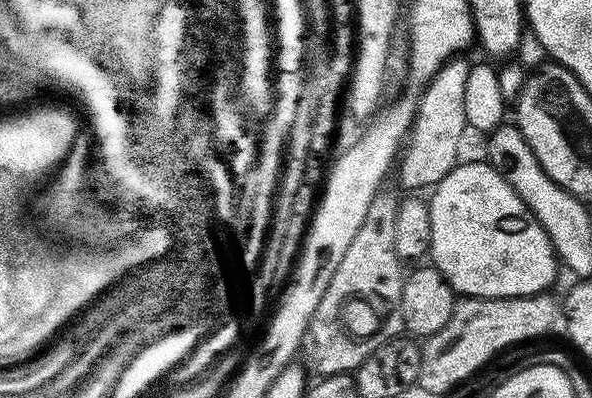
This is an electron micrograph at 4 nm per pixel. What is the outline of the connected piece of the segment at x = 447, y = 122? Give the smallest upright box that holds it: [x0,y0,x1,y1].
[397,59,470,190]

